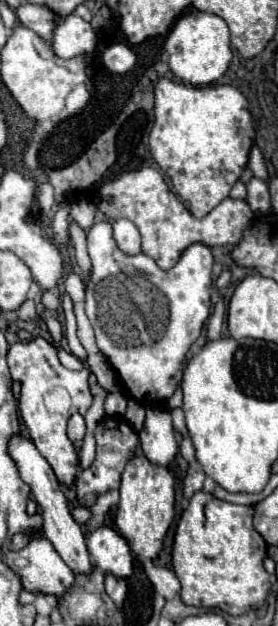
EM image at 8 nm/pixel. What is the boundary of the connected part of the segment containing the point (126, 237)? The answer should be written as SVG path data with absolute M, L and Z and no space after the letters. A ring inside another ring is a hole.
M118 220L112 224L112 236L116 240L116 246L128 254L128 256L134 256L134 254L140 254L140 232L138 228L130 222L130 220Z

